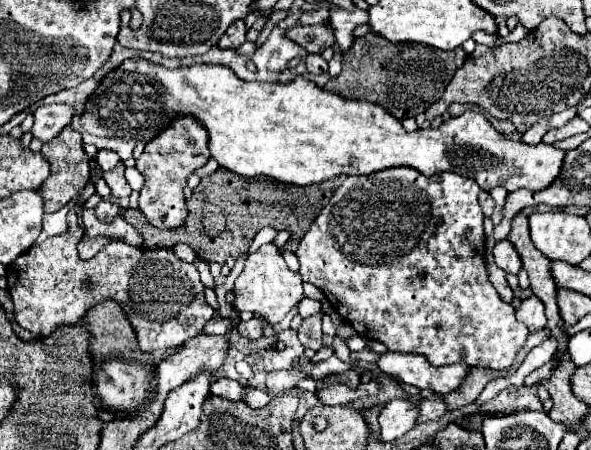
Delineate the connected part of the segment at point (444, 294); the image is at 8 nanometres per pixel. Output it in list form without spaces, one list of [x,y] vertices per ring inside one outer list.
[[[398,167],[366,177],[346,177],[296,249],[302,281],[320,287],[358,335],[382,341],[390,351],[420,353],[436,367],[466,363],[504,371],[526,343],[528,329],[516,321],[514,307],[500,299],[488,279],[478,193],[480,185],[458,173],[422,177],[416,169]]]

